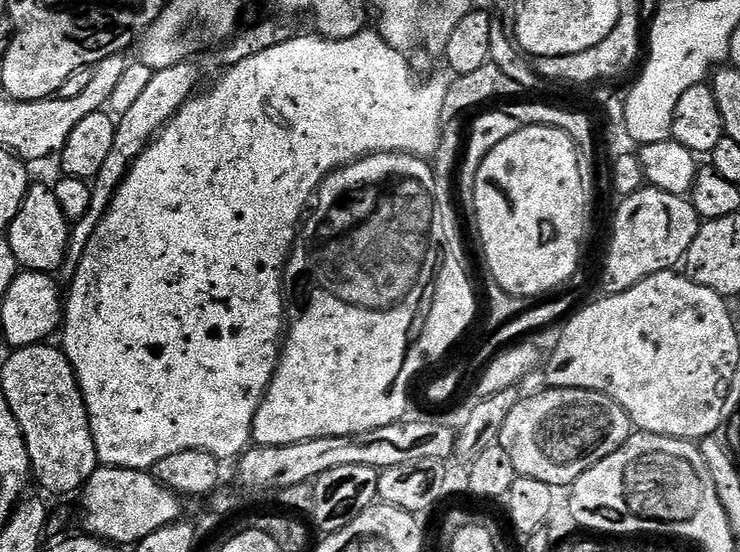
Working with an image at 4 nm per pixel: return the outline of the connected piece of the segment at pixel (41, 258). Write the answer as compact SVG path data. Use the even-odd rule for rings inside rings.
M33 183L6 235L10 242L10 250L14 250L14 258L19 262L21 269L56 274L64 264L69 231L70 222L62 214L62 206L58 206L55 191Z

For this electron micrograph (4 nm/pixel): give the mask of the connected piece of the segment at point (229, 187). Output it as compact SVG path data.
M365 30L357 36L347 36L345 40L325 40L319 34L312 36L293 35L291 40L282 42L282 46L273 46L263 54L254 54L254 58L246 58L246 62L238 62L227 69L228 72L209 92L201 91L193 95L176 112L176 116L170 123L161 130L160 135L149 144L146 151L132 164L128 176L120 183L120 189L112 199L112 205L108 208L108 213L102 218L98 230L94 230L94 238L86 246L82 254L82 262L70 282L69 290L66 292L66 303L64 305L64 319L62 321L62 337L64 344L62 350L68 356L70 366L76 371L78 386L82 390L82 398L86 402L86 410L90 418L90 426L94 434L94 446L100 459L100 464L110 468L139 468L141 470L151 470L162 458L169 454L178 454L181 450L206 450L206 454L214 454L221 462L228 462L228 459L239 457L252 444L252 423L254 414L258 410L260 400L264 396L264 391L268 389L268 383L272 381L272 375L276 373L276 363L280 360L280 349L282 347L282 337L286 332L286 301L284 299L284 282L282 273L285 264L288 263L288 253L293 244L298 239L298 229L306 216L306 209L311 205L316 189L320 187L322 181L337 168L342 168L346 164L353 164L362 156L371 156L373 152L405 152L407 156L418 156L421 158L432 158L436 152L436 147L440 144L440 127L442 121L442 102L448 93L449 81L436 76L433 80L428 80L425 84L416 84L417 77L414 75L410 60L401 49L391 48L384 41L383 36L376 30Z

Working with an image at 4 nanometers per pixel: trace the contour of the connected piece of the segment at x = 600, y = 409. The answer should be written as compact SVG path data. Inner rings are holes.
M545 387L543 391L520 398L517 405L510 410L505 425L501 428L498 442L502 450L506 450L506 454L514 461L517 476L538 478L540 485L571 486L583 472L590 470L590 466L614 454L614 450L621 448L628 441L628 437L633 435L632 420L613 396L581 388Z

